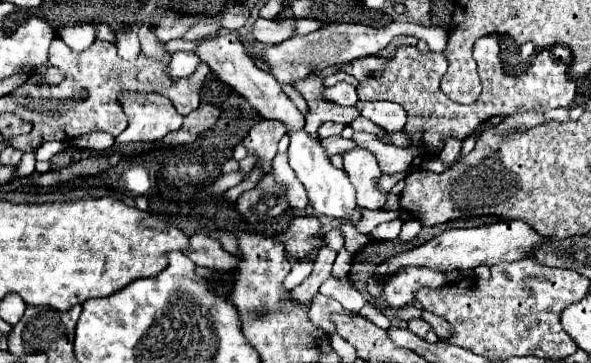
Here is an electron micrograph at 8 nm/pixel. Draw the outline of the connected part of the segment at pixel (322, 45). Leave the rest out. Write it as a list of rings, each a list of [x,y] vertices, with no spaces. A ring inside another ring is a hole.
[[[329,23],[309,35],[303,37],[291,37],[279,45],[271,45],[267,49],[263,49],[261,53],[257,53],[257,59],[261,59],[263,63],[267,63],[271,67],[273,77],[277,79],[279,85],[293,85],[299,79],[305,79],[307,75],[313,73],[321,73],[327,67],[339,67],[341,63],[359,59],[359,57],[369,57],[369,55],[377,55],[381,49],[385,49],[389,45],[389,41],[395,35],[411,35],[413,25],[409,23],[391,23],[383,29],[373,29],[367,25],[359,25],[359,23]]]

